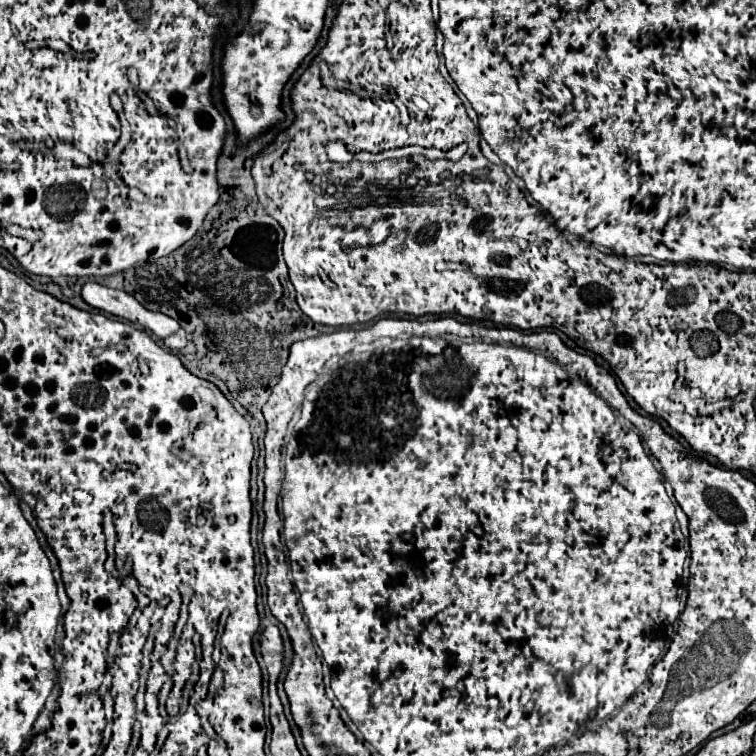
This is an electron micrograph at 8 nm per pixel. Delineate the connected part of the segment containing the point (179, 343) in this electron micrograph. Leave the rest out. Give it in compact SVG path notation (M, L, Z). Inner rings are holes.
M179 329L177 333L173 333L173 337L167 337L165 341L165 347L169 347L171 351L181 351L185 345L187 345L187 335L183 329Z

